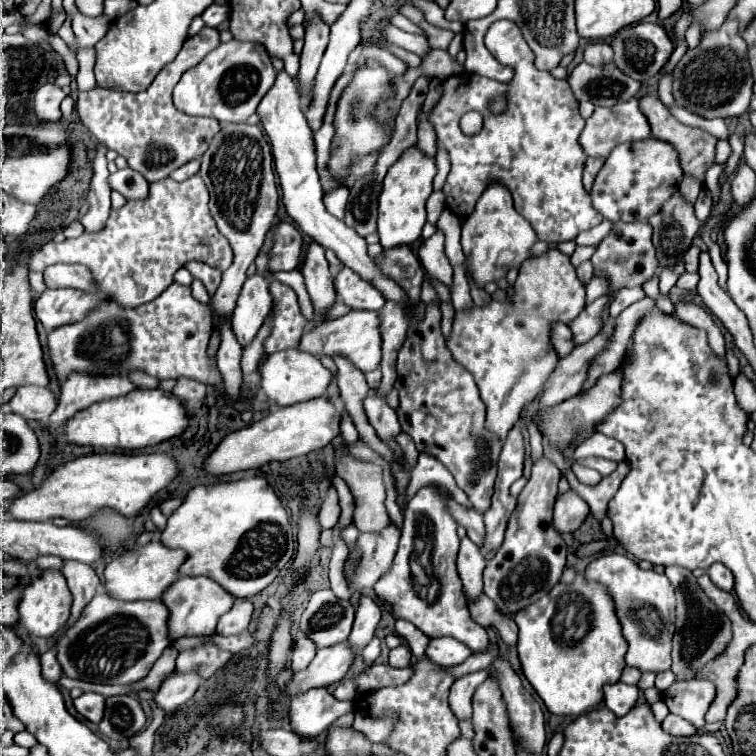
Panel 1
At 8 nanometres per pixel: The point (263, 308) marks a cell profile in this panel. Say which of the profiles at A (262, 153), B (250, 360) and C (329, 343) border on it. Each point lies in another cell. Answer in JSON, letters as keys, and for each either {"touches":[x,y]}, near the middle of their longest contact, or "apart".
{"A":{"touches":[237,298]},"B":{"touches":[257,333]},"C":"apart"}

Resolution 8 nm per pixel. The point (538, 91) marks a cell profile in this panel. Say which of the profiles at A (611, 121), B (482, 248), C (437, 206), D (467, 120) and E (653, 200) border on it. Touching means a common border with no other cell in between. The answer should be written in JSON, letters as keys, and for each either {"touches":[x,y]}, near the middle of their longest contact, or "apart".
{"A":{"touches":[579,141]},"B":{"touches":[513,205]},"C":{"touches":[444,198]},"D":{"touches":[481,127]},"E":{"touches":[593,207]}}

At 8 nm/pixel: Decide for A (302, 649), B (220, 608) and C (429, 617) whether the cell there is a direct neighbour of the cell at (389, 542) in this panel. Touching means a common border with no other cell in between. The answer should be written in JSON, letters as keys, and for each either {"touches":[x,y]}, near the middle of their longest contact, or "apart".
{"A":"apart","B":"apart","C":{"touches":[392,560]}}

